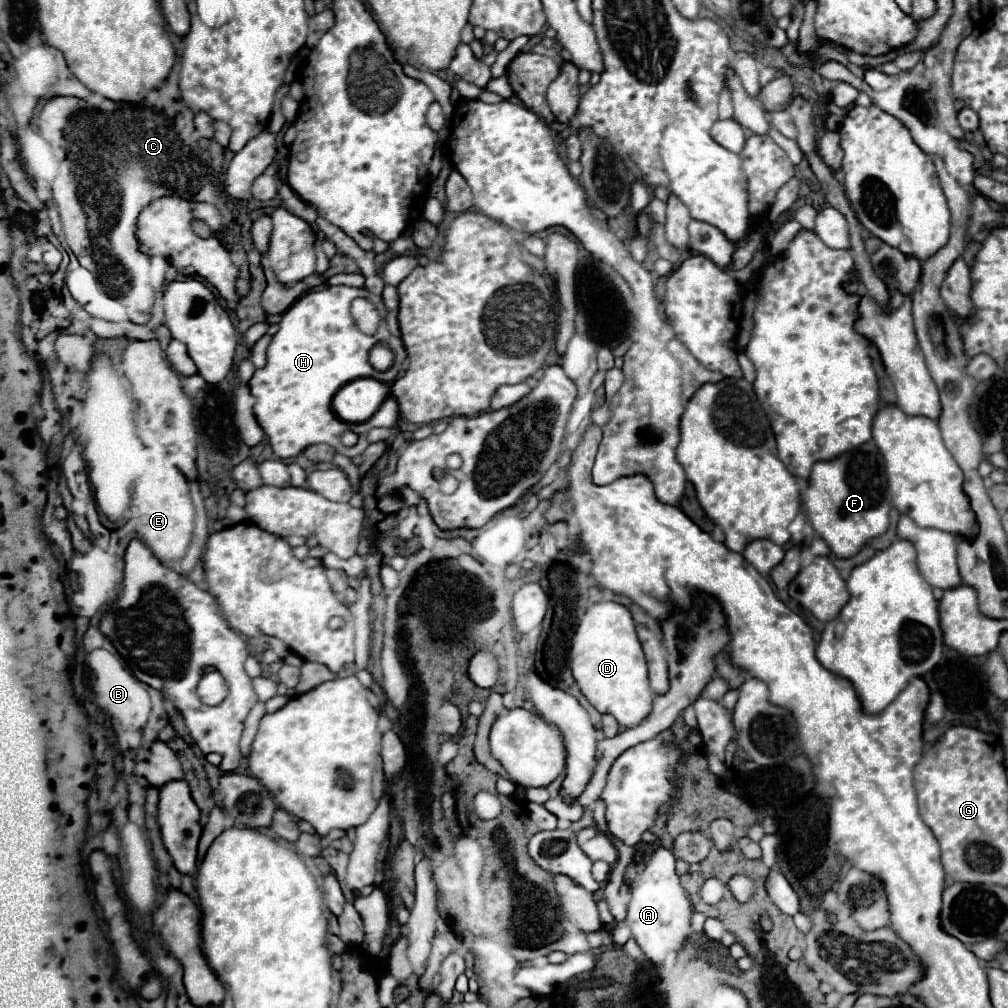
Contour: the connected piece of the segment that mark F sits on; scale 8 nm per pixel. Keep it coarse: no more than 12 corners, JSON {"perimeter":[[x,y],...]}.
{"perimeter":[[874,441],[814,463],[804,509],[834,555],[888,529]]}

